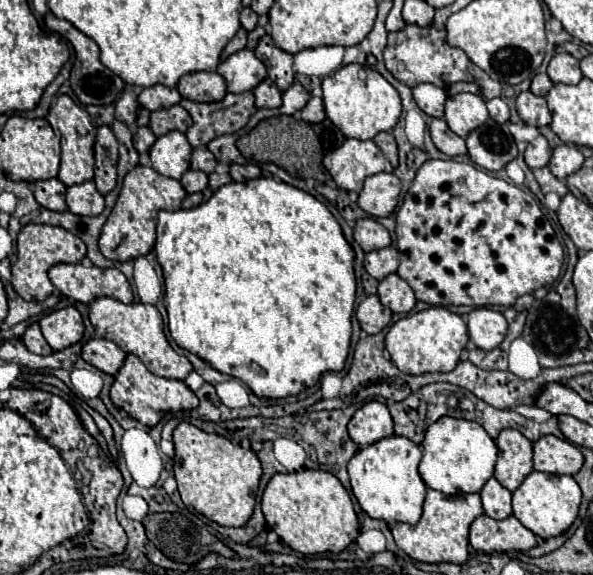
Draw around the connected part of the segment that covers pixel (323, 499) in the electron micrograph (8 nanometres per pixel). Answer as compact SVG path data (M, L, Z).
M300 470L290 474L274 474L262 494L262 512L268 528L274 530L284 544L302 554L342 552L360 532L350 494L334 474L324 470Z

